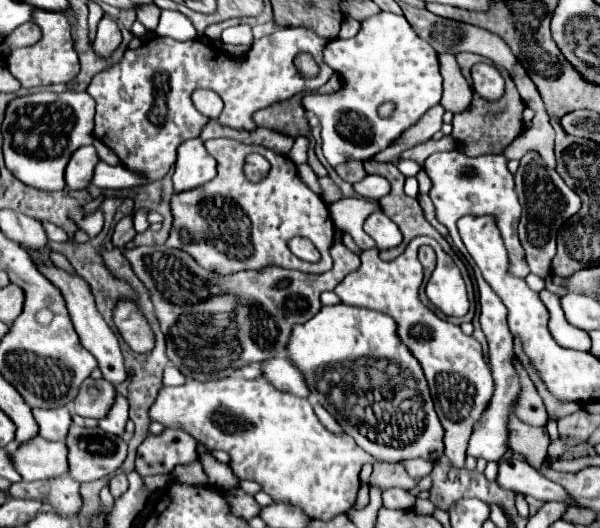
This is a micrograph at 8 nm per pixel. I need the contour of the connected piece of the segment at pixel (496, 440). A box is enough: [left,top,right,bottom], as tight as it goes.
[468,273,520,463]

